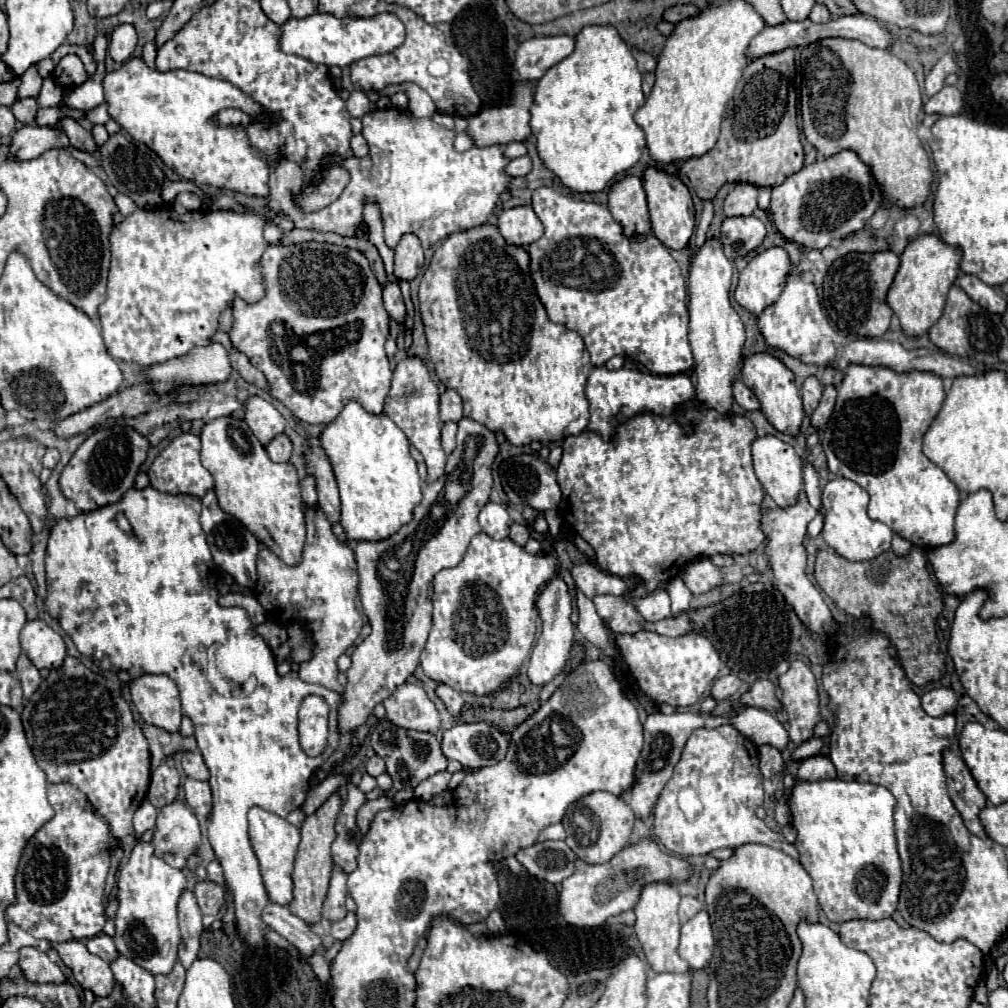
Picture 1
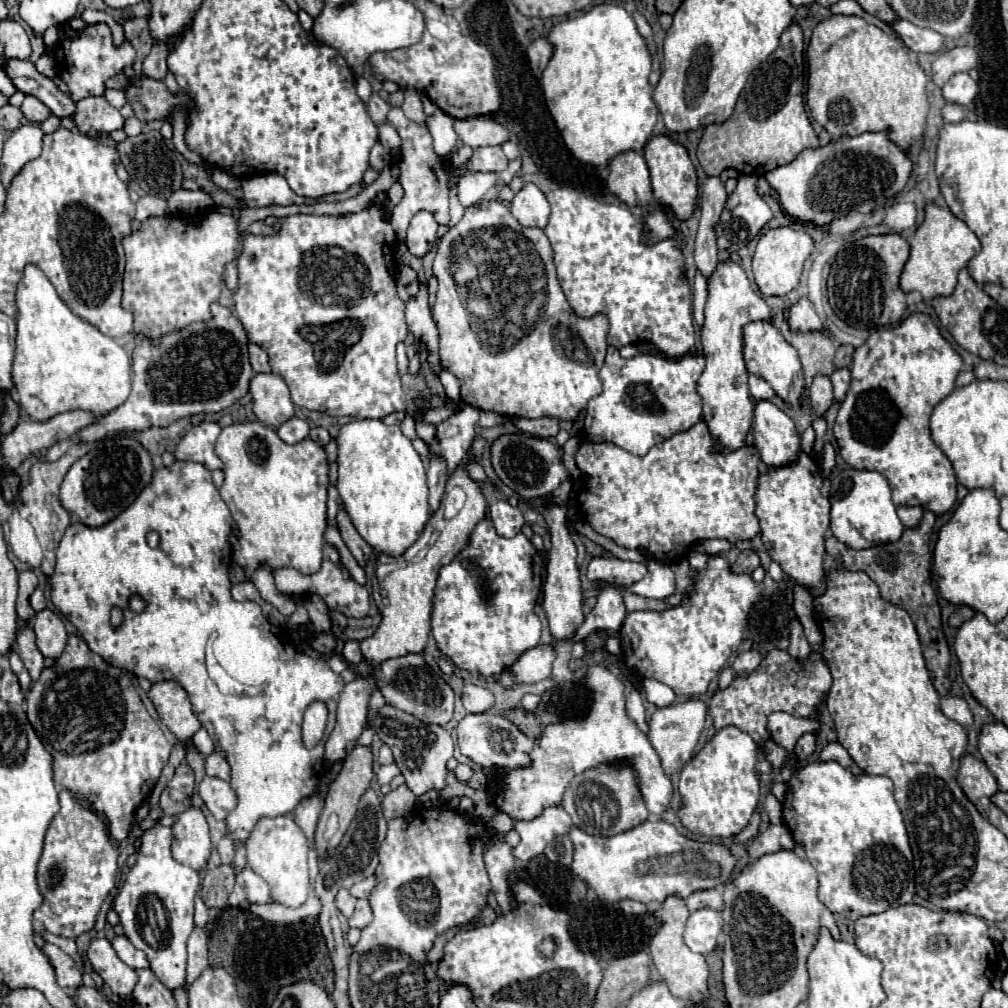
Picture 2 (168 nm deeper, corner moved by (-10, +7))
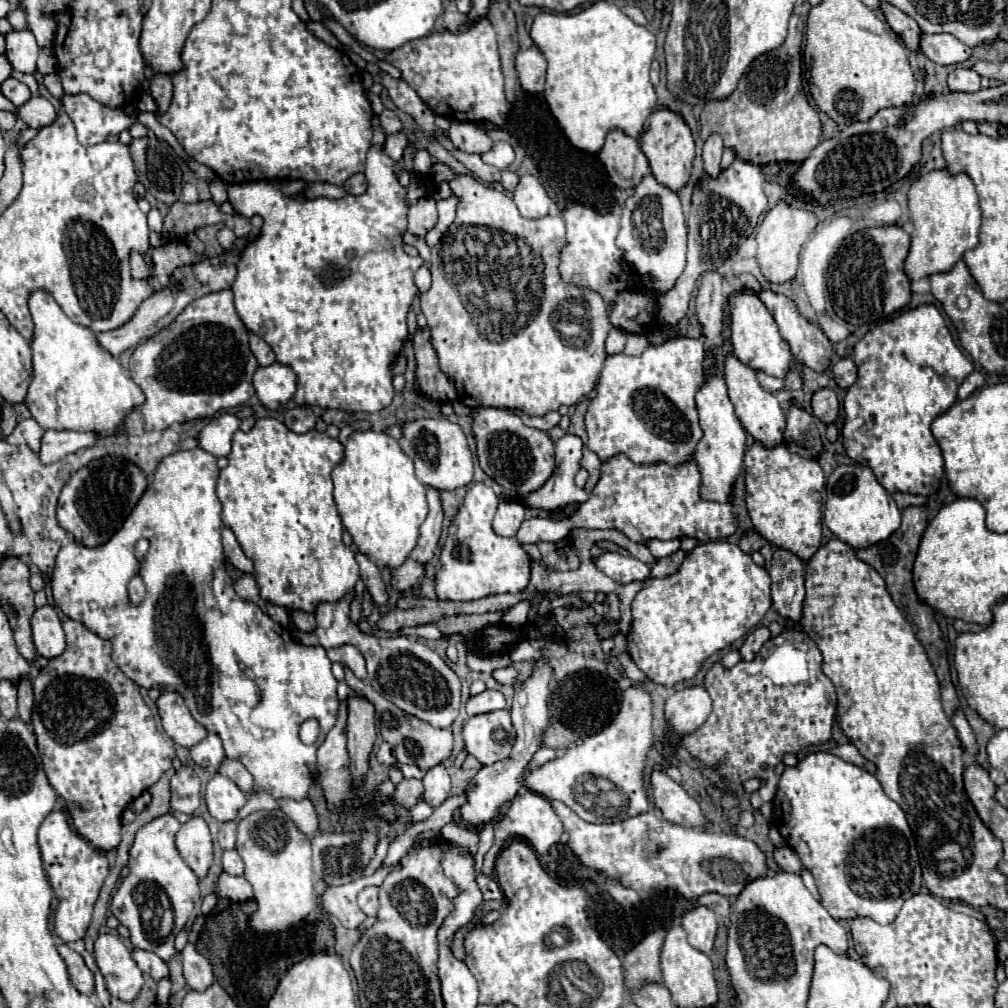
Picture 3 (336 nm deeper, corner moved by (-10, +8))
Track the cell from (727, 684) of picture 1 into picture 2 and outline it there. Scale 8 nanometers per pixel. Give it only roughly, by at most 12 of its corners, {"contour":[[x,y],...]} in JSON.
{"contour":[[743,651],[733,661],[737,677],[759,667],[759,651]]}

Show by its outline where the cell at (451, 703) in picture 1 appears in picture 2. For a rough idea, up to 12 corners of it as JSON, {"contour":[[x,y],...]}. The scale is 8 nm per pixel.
{"contour":[[481,685],[463,687],[469,713],[495,705],[495,695]]}

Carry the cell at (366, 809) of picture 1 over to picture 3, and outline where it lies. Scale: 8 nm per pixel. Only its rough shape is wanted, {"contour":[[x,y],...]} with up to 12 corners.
{"contour":[[403,780],[393,802],[413,808],[423,794],[421,780]]}

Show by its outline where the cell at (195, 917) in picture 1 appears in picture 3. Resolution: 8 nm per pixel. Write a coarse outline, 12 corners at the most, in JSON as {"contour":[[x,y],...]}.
{"contour":[[189,942],[183,976],[193,990],[213,984],[209,960]]}

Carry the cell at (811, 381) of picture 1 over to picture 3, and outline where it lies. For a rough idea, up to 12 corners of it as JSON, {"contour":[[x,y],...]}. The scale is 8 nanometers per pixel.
{"contour":[[819,388],[811,408],[821,422],[833,424],[839,414],[835,390]]}

